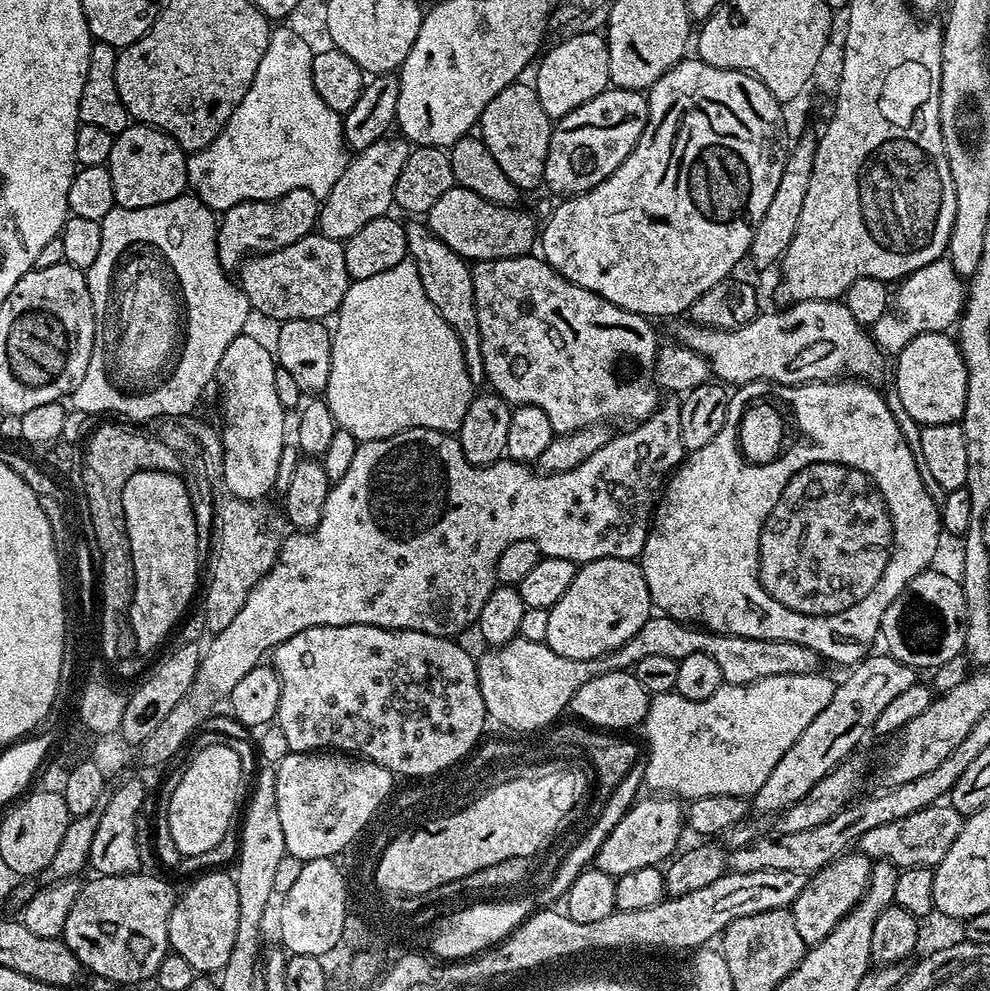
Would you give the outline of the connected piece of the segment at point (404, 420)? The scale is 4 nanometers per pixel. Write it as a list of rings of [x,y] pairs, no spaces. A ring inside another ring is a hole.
[[[405,258],[402,262],[398,262],[398,266],[390,266],[390,270],[382,270],[382,274],[373,274],[370,278],[351,281],[340,307],[334,313],[335,320],[336,328],[334,324],[331,329],[330,382],[324,387],[322,396],[328,401],[330,414],[334,414],[337,428],[346,430],[358,442],[390,438],[403,428],[429,428],[449,434],[459,433],[462,418],[466,418],[466,410],[474,395],[474,385],[472,379],[468,377],[468,367],[464,361],[464,351],[460,345],[460,339],[454,334],[454,330],[450,330],[450,326],[442,318],[442,314],[438,314],[438,310],[434,310],[430,298],[426,298],[426,290],[422,290],[422,278],[418,278],[418,266],[414,266],[412,260]]]

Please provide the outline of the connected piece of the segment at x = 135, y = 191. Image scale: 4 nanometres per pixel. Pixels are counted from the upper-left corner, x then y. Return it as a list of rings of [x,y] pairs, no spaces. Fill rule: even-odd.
[[[132,122],[126,130],[119,132],[113,139],[106,166],[110,170],[110,178],[114,178],[114,198],[117,205],[124,208],[157,206],[158,203],[170,202],[171,199],[185,195],[188,188],[188,156],[184,149],[161,128],[152,128],[149,124]]]

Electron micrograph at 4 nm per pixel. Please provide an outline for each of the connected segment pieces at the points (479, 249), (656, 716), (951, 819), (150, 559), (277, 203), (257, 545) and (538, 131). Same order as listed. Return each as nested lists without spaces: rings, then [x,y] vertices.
[[[459,186],[446,190],[434,206],[426,214],[428,229],[446,242],[450,250],[454,250],[465,260],[501,260],[511,256],[529,255],[538,244],[538,220],[520,206],[495,204],[474,190],[466,190]]]
[[[782,674],[762,678],[753,684],[723,684],[710,698],[687,700],[677,692],[663,692],[648,701],[648,713],[642,731],[648,735],[648,758],[644,784],[656,794],[667,794],[684,802],[706,798],[706,794],[734,794],[751,798],[770,778],[770,770],[778,766],[782,754],[798,742],[802,730],[826,710],[826,702],[834,698],[837,681],[825,674]]]
[[[937,802],[928,808],[918,810],[898,822],[890,822],[886,826],[874,826],[874,830],[866,830],[858,842],[858,848],[869,860],[888,860],[897,868],[930,868],[946,858],[946,850],[954,846],[954,838],[962,830],[965,817],[951,803]]]
[[[153,468],[142,469],[126,482],[125,489],[122,490],[122,510],[126,518],[126,530],[130,538],[130,550],[132,551],[132,561],[134,562],[134,578],[136,579],[134,598],[128,611],[128,627],[130,629],[131,639],[134,641],[137,649],[139,649],[141,653],[152,652],[167,638],[168,631],[179,622],[180,615],[187,610],[188,603],[191,602],[192,595],[196,592],[196,575],[201,575],[202,572],[202,569],[198,566],[198,534],[196,533],[196,523],[194,522],[194,510],[190,506],[190,494],[188,493],[187,483],[185,483],[177,473],[159,472]]]
[[[290,190],[290,194],[282,194],[276,200],[247,200],[227,208],[216,226],[220,264],[225,270],[236,270],[249,256],[298,242],[298,238],[309,235],[317,227],[320,205],[321,201],[310,190]]]
[[[228,498],[217,507],[212,523],[212,557],[206,569],[208,589],[204,592],[204,624],[209,633],[215,634],[230,626],[246,603],[250,590],[254,590],[274,566],[286,535],[285,517],[277,509],[276,512],[268,502],[235,498]]]
[[[517,82],[502,90],[489,102],[486,110],[480,116],[478,135],[484,141],[485,146],[494,154],[494,162],[502,166],[502,171],[514,186],[521,190],[541,187],[544,184],[544,163],[550,146],[550,134],[552,133],[553,121],[542,110],[542,102],[538,102],[538,94],[531,83]]]

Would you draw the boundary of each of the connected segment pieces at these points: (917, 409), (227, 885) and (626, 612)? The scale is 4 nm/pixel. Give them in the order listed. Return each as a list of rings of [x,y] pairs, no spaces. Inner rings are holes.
[[[931,332],[930,334],[922,334],[918,338],[914,338],[901,350],[899,356],[895,357],[894,364],[896,364],[896,396],[900,399],[900,404],[904,407],[904,412],[910,419],[917,420],[917,425],[920,426],[926,424],[955,424],[959,422],[966,406],[966,362],[960,353],[959,344],[956,343],[951,335],[943,332]]]
[[[208,870],[197,875],[192,884],[183,893],[179,893],[177,902],[172,908],[170,922],[168,923],[168,942],[171,951],[176,952],[197,974],[216,974],[226,966],[230,958],[230,950],[234,950],[234,934],[238,934],[238,890],[236,881],[224,870]]]
[[[602,558],[579,565],[574,582],[570,582],[570,590],[566,590],[566,594],[558,598],[556,605],[548,609],[550,626],[546,629],[546,642],[554,651],[562,654],[562,658],[598,658],[634,638],[634,634],[642,630],[642,626],[653,612],[650,590],[646,586],[646,578],[639,563],[622,558]]]

